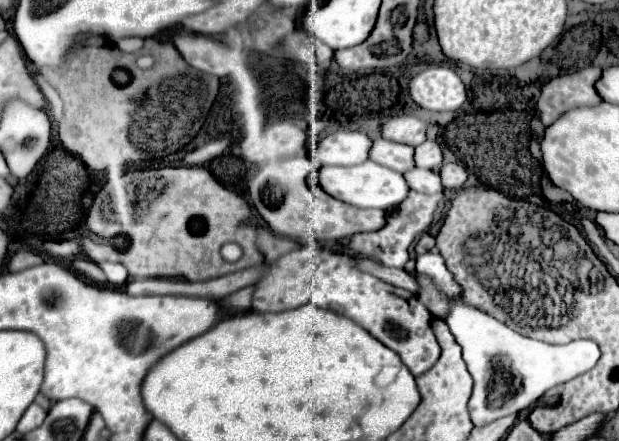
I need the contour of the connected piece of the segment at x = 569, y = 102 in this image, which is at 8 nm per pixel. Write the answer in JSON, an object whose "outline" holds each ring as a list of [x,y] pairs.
{"outline":[[[576,71],[570,75],[552,77],[546,85],[542,85],[542,93],[538,99],[538,111],[544,127],[554,123],[562,113],[574,107],[590,107],[598,105],[602,99],[594,89],[594,81],[598,73],[592,71]]]}

